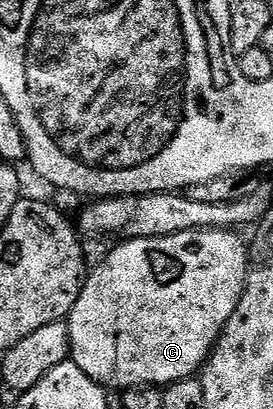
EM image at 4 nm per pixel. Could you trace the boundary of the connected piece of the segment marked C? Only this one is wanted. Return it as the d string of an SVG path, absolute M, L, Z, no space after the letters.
M214 227L212 229L194 229L186 233L174 233L170 237L154 237L153 239L129 239L121 242L121 247L116 247L96 268L91 268L90 274L85 278L84 287L80 291L78 301L74 309L68 314L66 320L68 325L68 336L70 337L71 362L86 373L94 382L101 387L119 388L125 387L155 387L176 383L179 379L191 379L207 363L212 348L220 339L224 331L226 321L234 317L234 309L238 309L238 301L242 301L244 287L248 283L250 274L250 260L248 258L249 244L243 239L243 234L232 229Z

